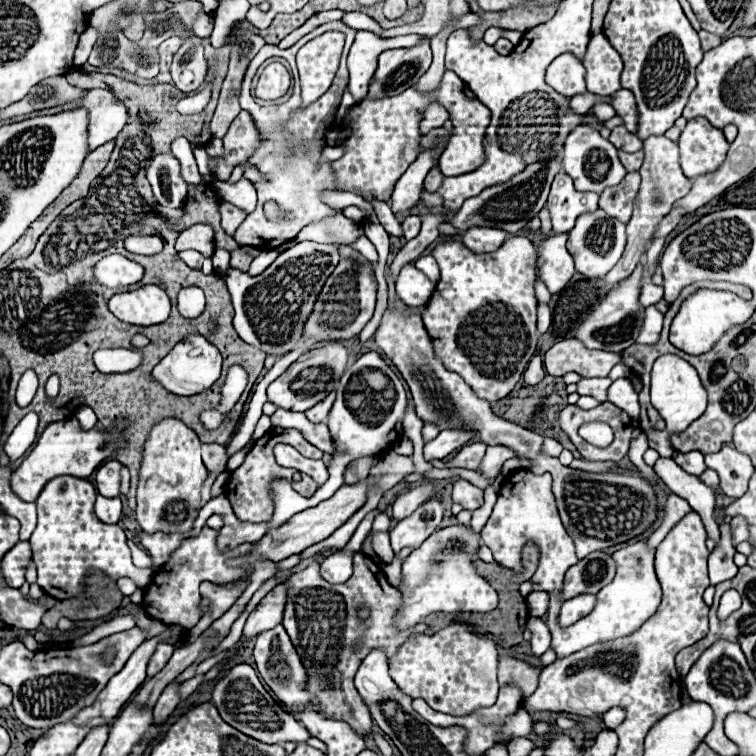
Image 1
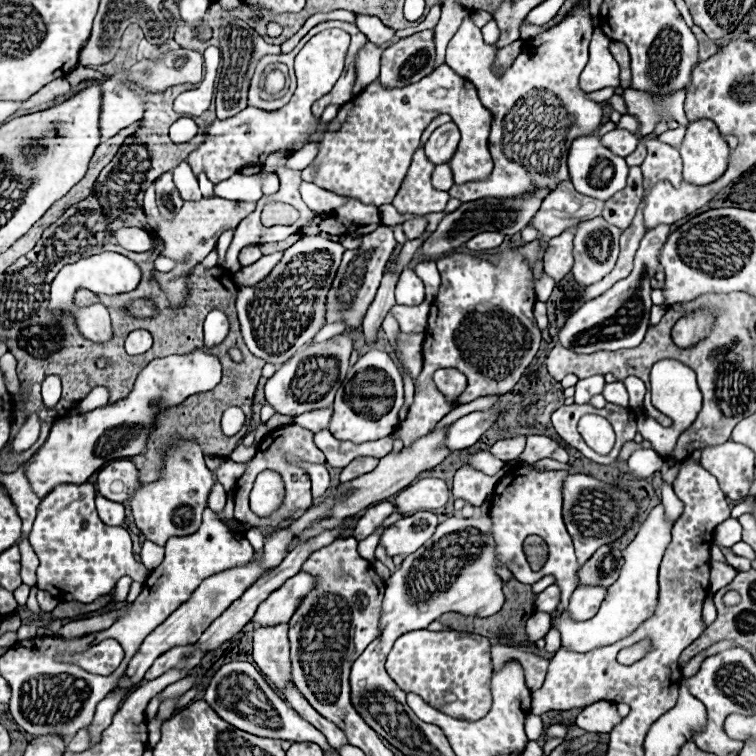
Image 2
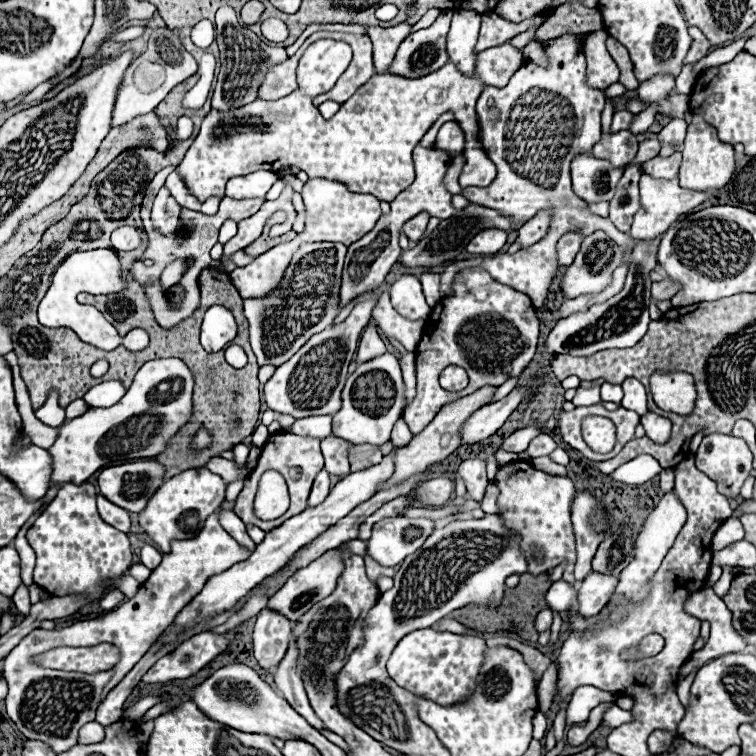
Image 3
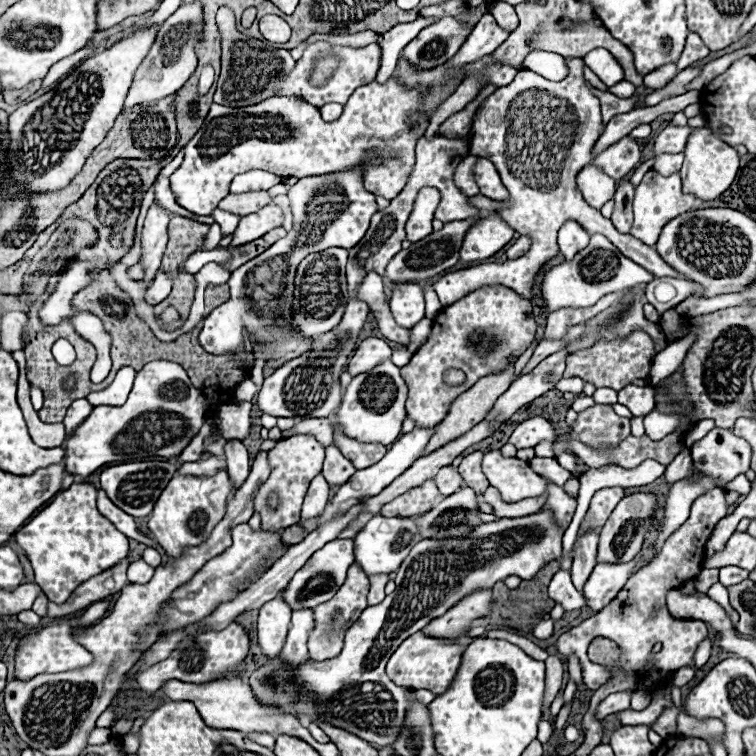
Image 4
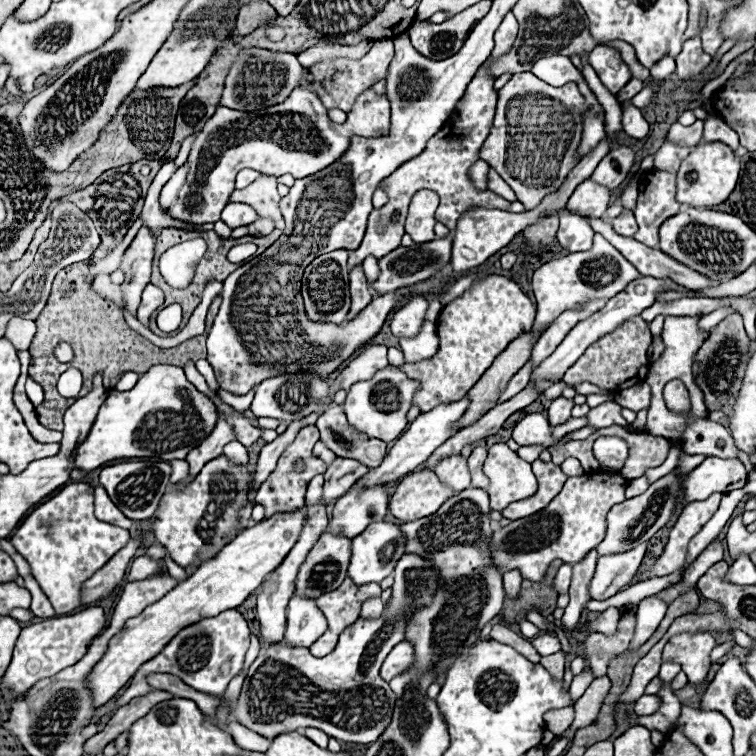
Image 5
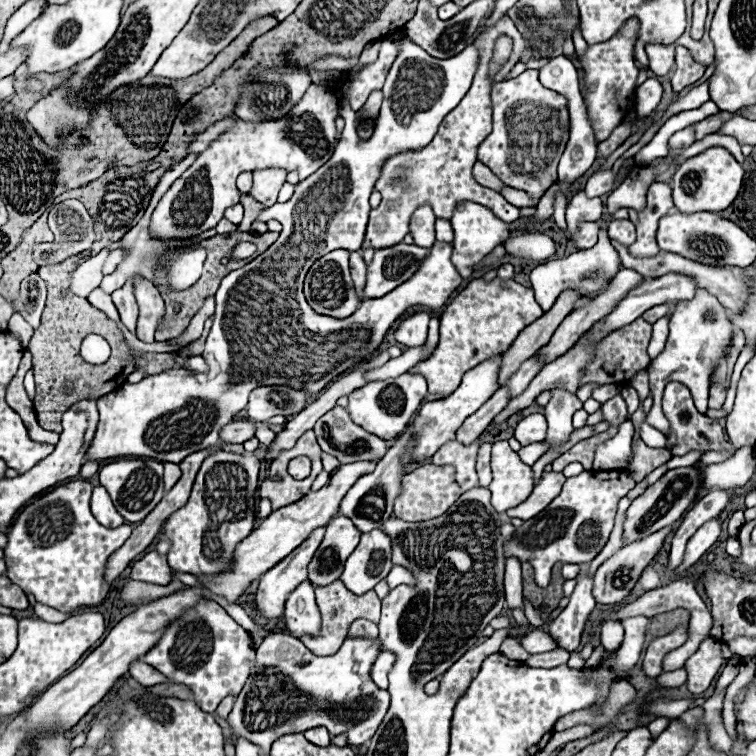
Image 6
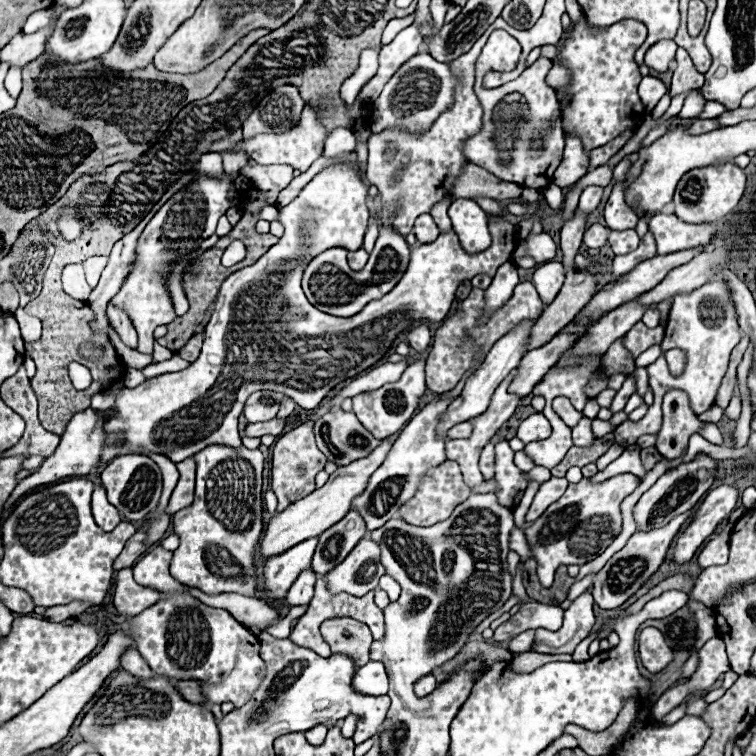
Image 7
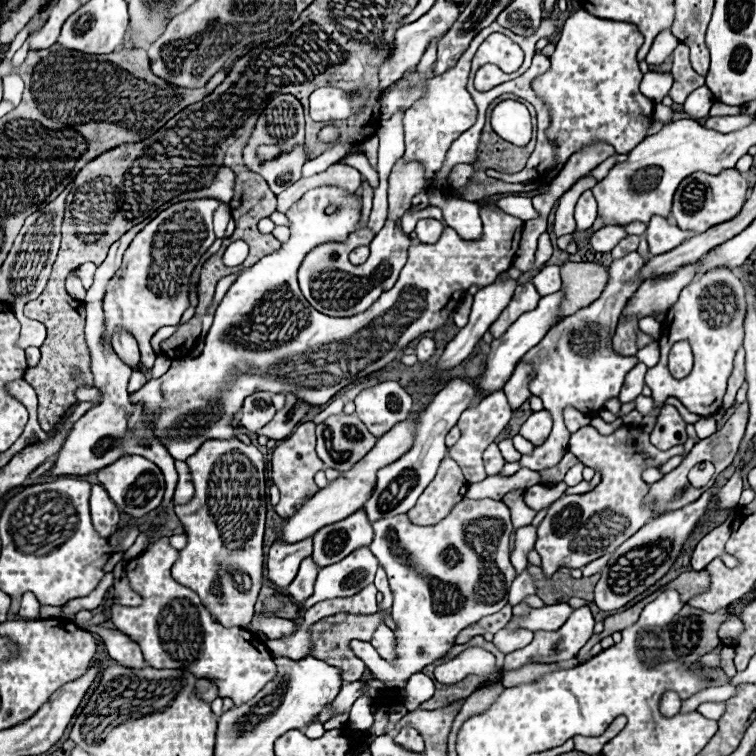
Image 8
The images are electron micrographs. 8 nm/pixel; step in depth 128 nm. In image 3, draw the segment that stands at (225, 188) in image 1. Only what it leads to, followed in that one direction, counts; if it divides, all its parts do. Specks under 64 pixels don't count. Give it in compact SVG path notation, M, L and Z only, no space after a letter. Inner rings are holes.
M256 170L246 176L234 176L226 184L226 196L230 196L230 198L264 198L276 180L278 180L278 174L270 172L270 170Z

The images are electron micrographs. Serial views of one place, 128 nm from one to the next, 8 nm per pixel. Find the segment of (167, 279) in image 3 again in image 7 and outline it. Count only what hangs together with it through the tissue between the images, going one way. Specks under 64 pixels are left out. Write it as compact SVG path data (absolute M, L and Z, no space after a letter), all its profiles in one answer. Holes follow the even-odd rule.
M306 106L304 112L302 112L302 120L300 120L298 128L294 128L294 130L290 130L286 134L258 134L252 140L248 140L248 142L242 140L234 148L222 152L224 170L226 170L228 176L238 174L240 168L246 164L246 160L252 158L261 165L290 164L296 170L306 172L310 168L310 164L322 156L324 140L326 140L326 130L318 122L318 114L310 106ZM198 178L186 190L176 192L156 212L156 216L148 222L148 226L140 234L138 246L136 246L134 268L126 276L122 288L110 300L110 304L124 310L130 316L130 320L138 332L138 350L142 354L152 354L154 328L176 320L172 298L164 284L164 276L170 272L170 264L180 258L190 256L192 252L188 252L188 250L198 248L202 244L202 240L210 238L214 234L218 218L222 214L226 214L226 210L232 206L232 202L228 200L228 188L230 188L230 184L226 180Z

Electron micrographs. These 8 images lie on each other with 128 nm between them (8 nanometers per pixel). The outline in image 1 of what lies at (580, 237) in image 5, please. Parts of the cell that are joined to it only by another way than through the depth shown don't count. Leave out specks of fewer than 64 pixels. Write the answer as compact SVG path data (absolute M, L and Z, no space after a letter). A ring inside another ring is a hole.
M568 234L550 236L544 242L540 240L540 236L530 236L530 240L540 250L540 256L538 256L540 278L546 282L546 286L552 294L562 292L574 274L574 262L572 262L570 252L566 250Z

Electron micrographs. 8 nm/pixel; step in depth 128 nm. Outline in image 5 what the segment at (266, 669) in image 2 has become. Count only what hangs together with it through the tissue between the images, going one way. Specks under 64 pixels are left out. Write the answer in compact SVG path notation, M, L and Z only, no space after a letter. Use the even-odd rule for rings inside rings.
M318 474L312 478L312 482L308 484L308 492L306 492L306 504L308 508L312 508L312 516L308 516L306 524L304 524L304 532L300 534L300 540L296 542L296 546L292 548L292 552L288 552L288 556L284 558L284 562L264 580L264 584L260 586L260 594L258 594L258 622L262 628L262 640L266 644L276 644L280 640L284 640L284 624L286 624L286 606L288 600L294 596L296 590L296 576L300 566L304 564L308 552L312 550L312 546L316 544L316 540L320 538L320 534L324 532L324 528L328 526L328 518L326 518L326 510L320 508L320 492L322 492L322 484L324 484L324 476Z

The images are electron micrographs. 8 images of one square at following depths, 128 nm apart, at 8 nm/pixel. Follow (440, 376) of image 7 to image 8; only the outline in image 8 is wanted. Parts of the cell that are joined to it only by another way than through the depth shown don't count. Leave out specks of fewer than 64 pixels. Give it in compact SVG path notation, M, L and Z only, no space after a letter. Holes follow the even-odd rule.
M532 282L522 284L522 286L516 286L516 292L514 292L510 304L502 310L502 314L498 316L498 320L490 326L492 336L502 336L502 334L508 330L508 326L510 326L518 316L522 316L524 312L530 312L532 308L536 308L538 300L540 300L540 294L538 294L536 288L532 286Z

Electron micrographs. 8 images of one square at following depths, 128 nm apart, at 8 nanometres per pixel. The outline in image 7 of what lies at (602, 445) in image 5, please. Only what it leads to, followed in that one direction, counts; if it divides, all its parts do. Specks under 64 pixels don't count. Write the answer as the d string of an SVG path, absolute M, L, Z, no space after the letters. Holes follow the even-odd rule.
M712 280L688 294L674 296L668 324L666 324L666 334L662 340L662 352L666 352L670 348L686 350L686 354L688 354L686 368L680 376L672 376L664 356L660 356L654 364L648 366L650 388L654 392L654 404L648 408L648 414L640 422L622 422L614 430L616 444L626 448L626 446L634 444L640 436L656 434L660 430L660 424L662 424L660 404L668 390L684 390L690 398L690 408L694 410L694 414L702 414L708 408L712 408L718 388L720 388L720 382L728 370L730 352L742 338L742 332L740 332L736 320L738 320L738 316L736 316L732 292L730 292L726 280Z

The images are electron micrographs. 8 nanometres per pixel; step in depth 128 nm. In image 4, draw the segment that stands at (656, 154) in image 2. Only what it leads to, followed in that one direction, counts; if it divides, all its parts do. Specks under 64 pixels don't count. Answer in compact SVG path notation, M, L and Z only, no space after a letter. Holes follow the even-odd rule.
M658 154L656 162L652 166L652 170L668 176L668 174L676 174L680 170L680 164L684 160L684 154Z

